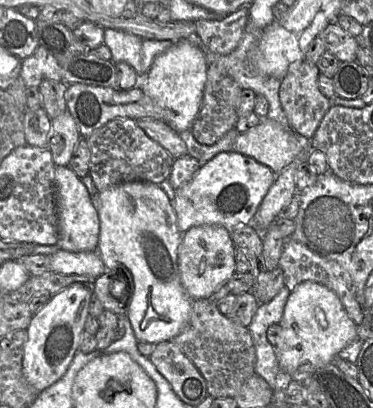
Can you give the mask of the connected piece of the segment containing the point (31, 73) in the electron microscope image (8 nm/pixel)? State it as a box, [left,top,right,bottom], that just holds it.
[20,45,62,88]

